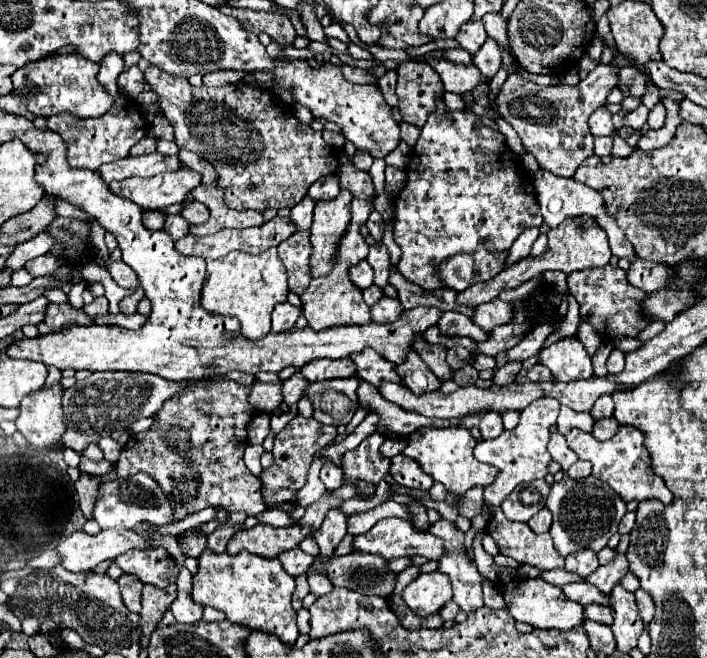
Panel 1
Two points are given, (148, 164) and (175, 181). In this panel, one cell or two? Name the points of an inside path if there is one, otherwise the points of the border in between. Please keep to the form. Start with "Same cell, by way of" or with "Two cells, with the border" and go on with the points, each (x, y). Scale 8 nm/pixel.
Two cells, with the border (108, 185), (110, 184), (110, 182), (127, 180), (131, 177), (157, 176), (158, 174), (163, 174), (169, 171), (180, 169), (181, 165)

